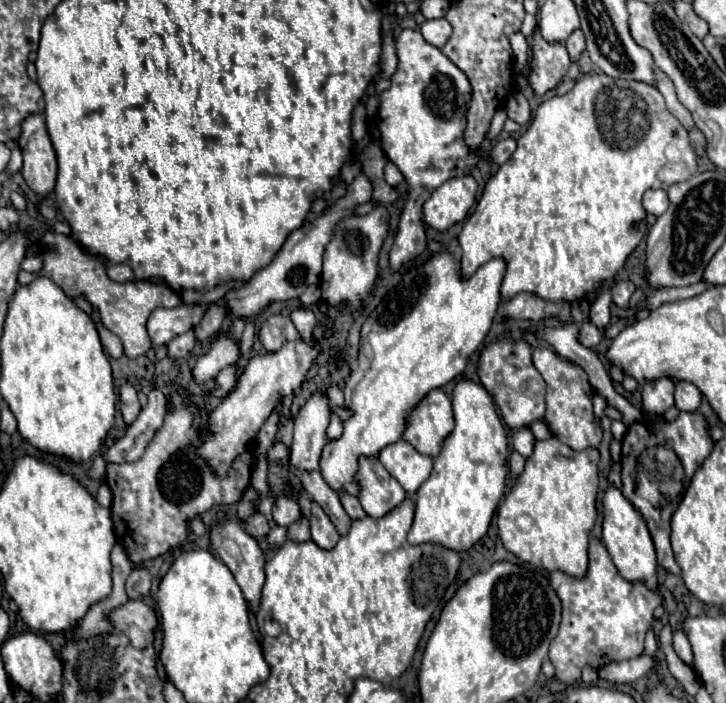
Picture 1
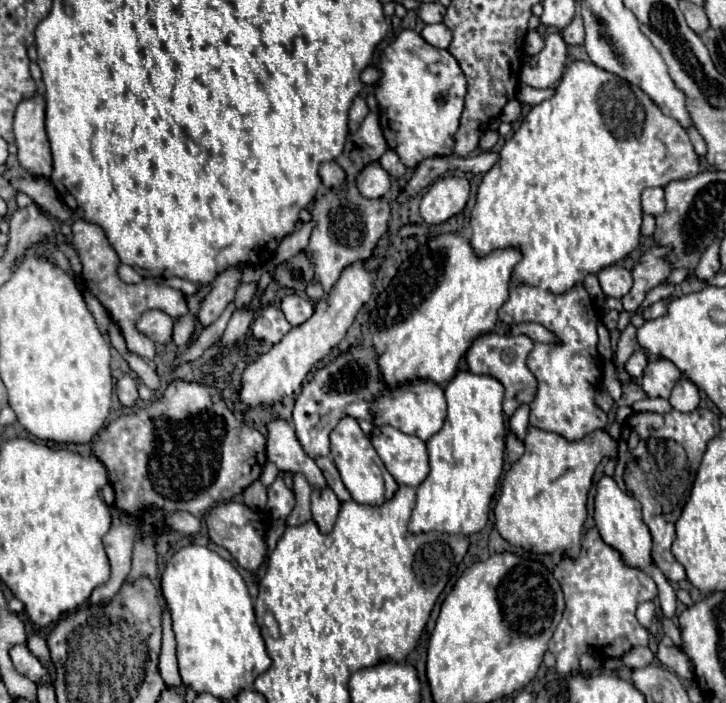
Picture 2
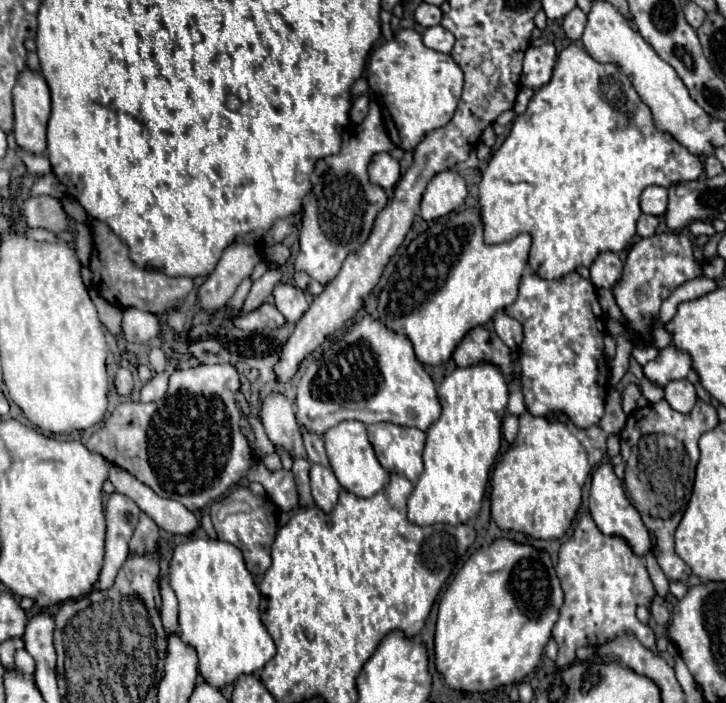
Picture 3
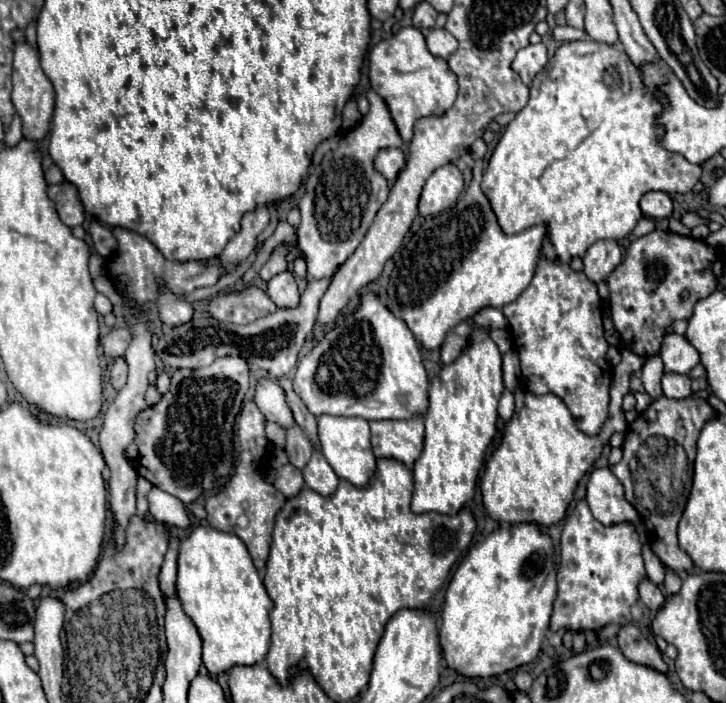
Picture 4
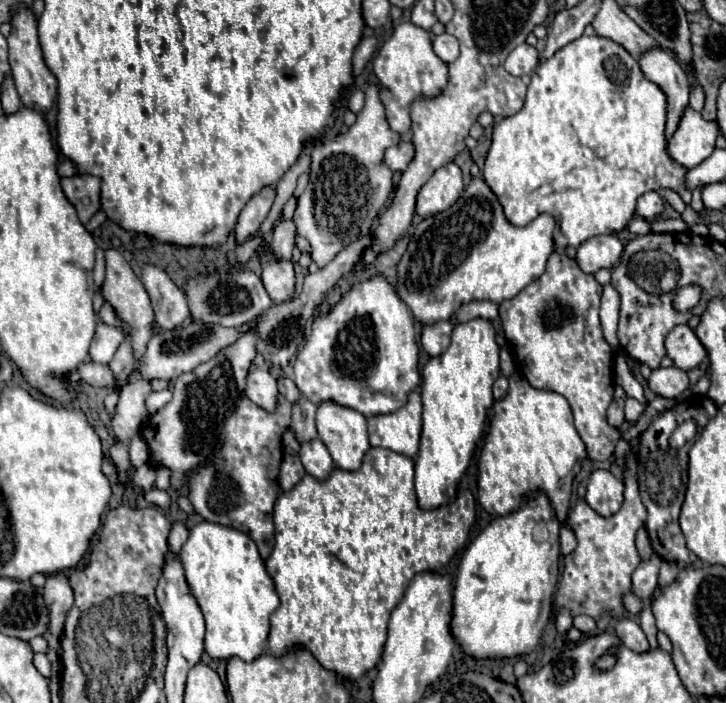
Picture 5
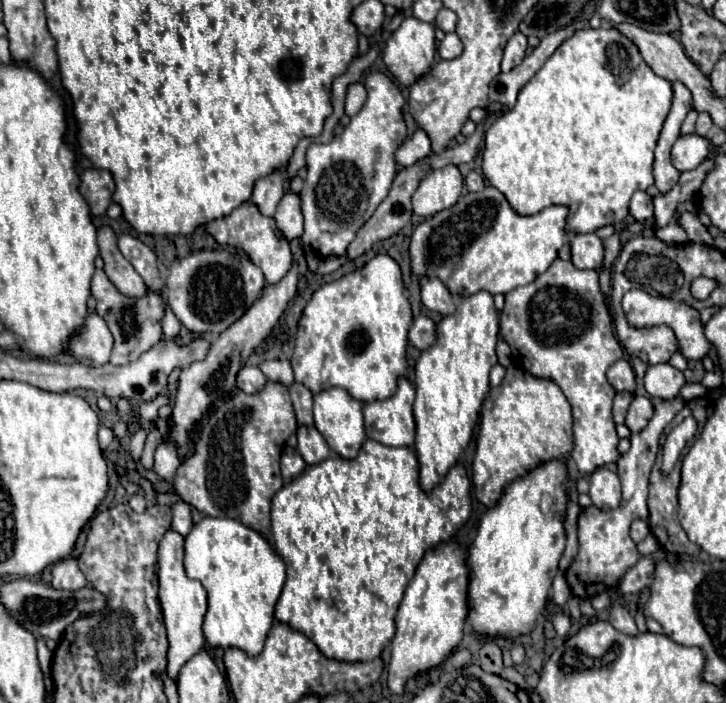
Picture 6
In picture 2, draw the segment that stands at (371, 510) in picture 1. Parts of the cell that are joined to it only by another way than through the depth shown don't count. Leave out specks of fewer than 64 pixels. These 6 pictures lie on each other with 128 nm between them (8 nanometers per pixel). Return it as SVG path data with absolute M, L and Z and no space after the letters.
M344 416L336 424L336 428L330 432L330 454L332 454L334 462L336 462L336 468L340 472L340 478L344 482L344 486L350 490L352 498L358 504L378 508L378 506L382 506L386 500L390 500L396 494L396 490L398 490L396 480L384 468L380 456L372 448L372 442L360 430L360 426L358 426L358 422L354 418Z

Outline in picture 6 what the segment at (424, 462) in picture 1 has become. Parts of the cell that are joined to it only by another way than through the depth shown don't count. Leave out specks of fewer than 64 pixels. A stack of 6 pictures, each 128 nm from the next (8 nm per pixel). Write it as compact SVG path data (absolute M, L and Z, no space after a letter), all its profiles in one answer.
M398 380L398 390L388 400L376 400L364 406L364 424L368 438L396 448L412 448L416 436L416 422L414 422L414 404L416 390L406 380Z

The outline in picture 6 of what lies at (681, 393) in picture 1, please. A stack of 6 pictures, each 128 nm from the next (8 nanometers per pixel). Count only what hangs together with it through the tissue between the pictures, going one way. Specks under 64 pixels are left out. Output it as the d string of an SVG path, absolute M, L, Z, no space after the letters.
M656 364L646 370L644 386L652 398L672 400L680 388L686 384L686 378L680 370L672 368L670 364Z

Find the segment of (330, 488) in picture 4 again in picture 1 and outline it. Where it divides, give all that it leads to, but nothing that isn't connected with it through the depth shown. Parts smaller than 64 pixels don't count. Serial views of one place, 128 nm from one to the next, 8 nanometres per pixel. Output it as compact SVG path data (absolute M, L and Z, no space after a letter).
M312 502L310 532L312 532L312 542L316 546L320 546L322 550L332 550L338 544L338 540L340 540L340 534L336 532L334 524L328 520L324 510L316 502Z

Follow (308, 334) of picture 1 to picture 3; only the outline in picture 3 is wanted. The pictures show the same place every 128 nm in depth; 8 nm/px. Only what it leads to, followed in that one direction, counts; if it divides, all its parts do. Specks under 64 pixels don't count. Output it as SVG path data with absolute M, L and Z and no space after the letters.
M276 284L274 300L276 300L276 308L284 314L286 322L290 324L296 324L310 306L306 294L292 284Z

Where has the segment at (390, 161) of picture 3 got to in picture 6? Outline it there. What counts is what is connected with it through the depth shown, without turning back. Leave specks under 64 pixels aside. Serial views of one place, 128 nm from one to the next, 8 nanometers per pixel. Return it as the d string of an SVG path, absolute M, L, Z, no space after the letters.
M416 130L394 152L394 158L396 158L396 164L400 168L408 168L408 166L414 166L418 160L426 158L428 154L430 154L430 140L428 140L428 136L422 130Z

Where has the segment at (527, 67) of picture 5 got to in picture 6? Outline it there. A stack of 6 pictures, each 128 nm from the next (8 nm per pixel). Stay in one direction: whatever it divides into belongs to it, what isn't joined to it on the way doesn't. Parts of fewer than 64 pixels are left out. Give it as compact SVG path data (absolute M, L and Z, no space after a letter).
M516 32L516 36L512 36L512 40L508 40L506 48L504 48L504 58L502 58L502 72L510 72L514 66L518 66L528 50L528 40L524 34Z

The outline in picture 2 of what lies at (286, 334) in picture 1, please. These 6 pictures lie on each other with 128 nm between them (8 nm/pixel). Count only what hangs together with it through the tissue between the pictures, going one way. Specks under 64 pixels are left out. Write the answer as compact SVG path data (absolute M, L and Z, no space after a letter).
M268 306L264 308L256 320L252 322L252 334L266 342L266 344L278 344L282 340L284 334L288 334L292 330L290 322L284 318L282 310L280 308L274 308L274 306Z

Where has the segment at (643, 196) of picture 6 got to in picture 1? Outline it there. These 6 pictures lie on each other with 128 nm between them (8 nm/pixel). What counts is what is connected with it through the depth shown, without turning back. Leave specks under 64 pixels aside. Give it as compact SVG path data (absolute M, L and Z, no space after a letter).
M648 190L644 194L644 210L654 216L662 216L670 206L668 194L664 190Z

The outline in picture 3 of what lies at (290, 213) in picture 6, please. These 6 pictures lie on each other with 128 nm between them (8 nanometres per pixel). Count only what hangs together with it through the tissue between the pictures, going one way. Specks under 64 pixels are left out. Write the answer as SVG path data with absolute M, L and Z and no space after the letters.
M268 270L260 280L256 280L252 284L250 294L244 300L244 306L242 306L242 310L240 310L238 316L246 316L246 314L254 312L262 302L266 302L278 282L280 282L280 270Z

